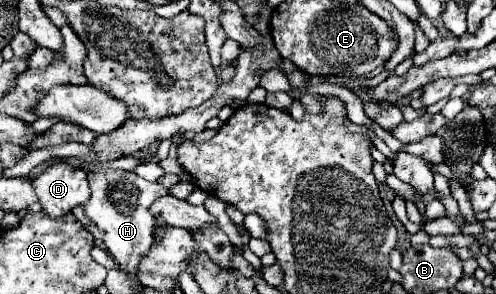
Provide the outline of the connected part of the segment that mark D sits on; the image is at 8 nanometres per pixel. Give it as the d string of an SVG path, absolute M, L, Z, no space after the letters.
M56 163L32 179L42 211L60 219L90 197L86 171L68 163Z

